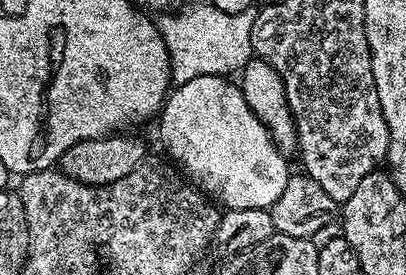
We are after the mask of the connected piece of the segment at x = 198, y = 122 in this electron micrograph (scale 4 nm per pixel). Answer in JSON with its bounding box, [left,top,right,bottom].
[158,76,290,210]

